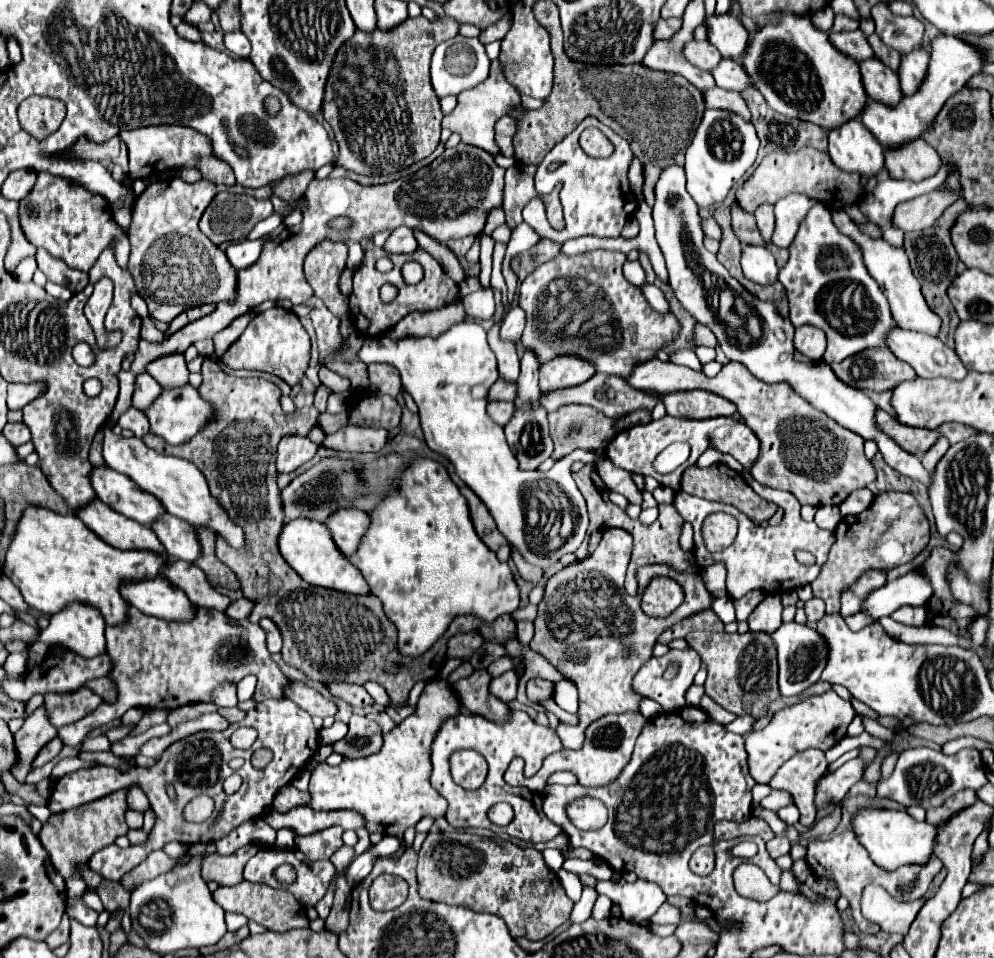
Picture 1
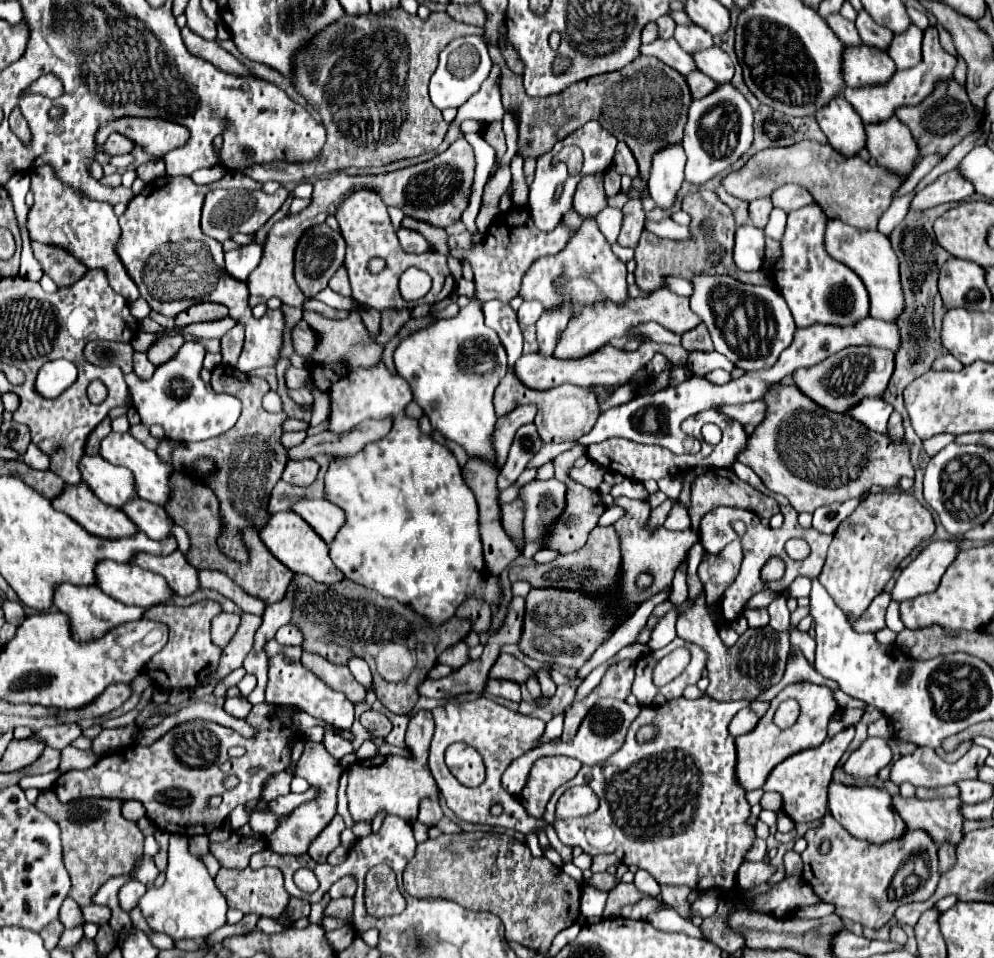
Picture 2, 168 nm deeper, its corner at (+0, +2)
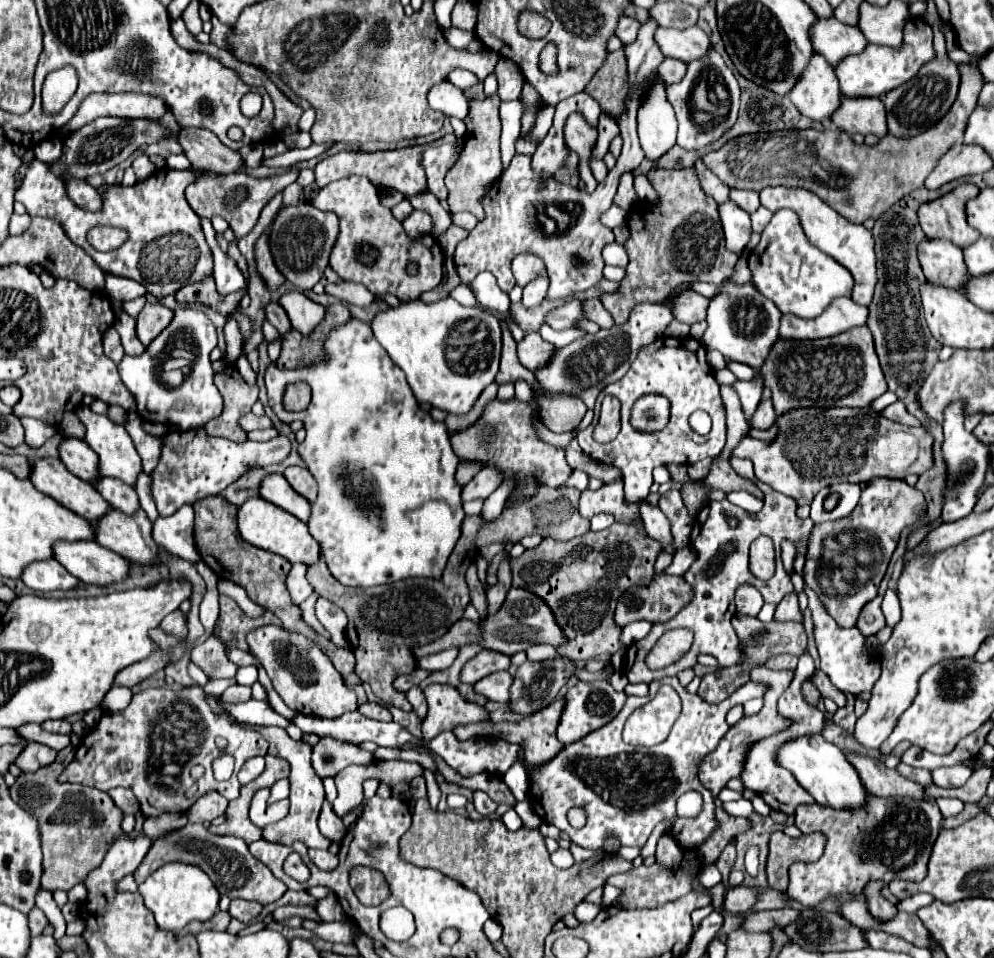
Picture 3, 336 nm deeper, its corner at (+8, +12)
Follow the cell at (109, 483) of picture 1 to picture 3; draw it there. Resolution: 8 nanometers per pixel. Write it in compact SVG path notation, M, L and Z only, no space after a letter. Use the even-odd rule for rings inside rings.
M63 438L59 444L59 458L81 480L95 482L99 478L95 452L79 438Z

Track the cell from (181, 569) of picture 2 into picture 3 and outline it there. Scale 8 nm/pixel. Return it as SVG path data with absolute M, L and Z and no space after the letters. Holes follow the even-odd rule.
M111 508L107 516L101 516L95 528L95 542L109 548L123 558L137 564L155 564L157 544L151 538L151 520L139 508L133 516Z

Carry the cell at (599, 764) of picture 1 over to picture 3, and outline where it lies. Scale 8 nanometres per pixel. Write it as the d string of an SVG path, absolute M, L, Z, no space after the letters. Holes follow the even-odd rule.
M579 680L565 694L565 708L563 708L563 714L559 718L557 738L561 740L561 744L573 744L579 738L587 736L589 732L605 726L623 708L625 698L627 698L625 692L613 690L613 686L609 684L609 680L595 680L595 682L583 682L583 680Z

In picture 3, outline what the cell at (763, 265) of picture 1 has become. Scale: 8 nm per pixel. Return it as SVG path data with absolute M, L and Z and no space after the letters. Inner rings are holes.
M731 200L719 204L719 216L725 232L725 242L727 250L741 254L741 250L747 246L749 236L751 236L751 220L749 214L743 212L737 204Z

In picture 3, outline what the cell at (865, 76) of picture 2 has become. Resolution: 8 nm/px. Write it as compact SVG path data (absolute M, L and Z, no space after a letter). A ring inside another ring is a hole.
M835 18L831 20L815 20L811 26L811 44L815 52L825 56L831 66L835 66L841 58L863 52L867 46L865 36L857 26L843 24Z

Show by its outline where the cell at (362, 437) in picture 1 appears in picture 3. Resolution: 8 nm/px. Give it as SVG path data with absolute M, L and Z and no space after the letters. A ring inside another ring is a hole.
M205 428L181 432L175 430L163 438L163 452L157 468L151 472L151 496L159 516L175 514L183 504L195 504L201 498L215 496L243 476L249 468L273 466L287 458L291 444L287 438L273 438L267 442L231 442L227 438L209 436Z

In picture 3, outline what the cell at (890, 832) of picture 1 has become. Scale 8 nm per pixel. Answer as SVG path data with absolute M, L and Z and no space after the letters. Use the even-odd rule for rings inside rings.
M821 734L815 736L799 736L791 742L785 742L777 750L777 764L781 768L787 768L797 782L823 806L831 808L863 808L865 806L865 786L857 774L855 768L847 762L843 752L827 742Z

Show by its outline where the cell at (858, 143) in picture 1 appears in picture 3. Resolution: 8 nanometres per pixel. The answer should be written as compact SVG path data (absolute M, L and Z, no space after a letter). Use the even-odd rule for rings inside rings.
M819 54L811 56L807 70L799 78L799 84L791 88L789 98L803 116L813 120L829 118L839 108L841 98L839 82L831 64Z

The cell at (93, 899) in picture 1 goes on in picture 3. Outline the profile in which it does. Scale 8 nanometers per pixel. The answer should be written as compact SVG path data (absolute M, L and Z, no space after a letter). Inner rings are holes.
M241 898L231 900L231 906L229 906L229 914L241 922L251 922L253 918L257 918L261 914L261 910L263 910L263 906L259 902L247 902Z

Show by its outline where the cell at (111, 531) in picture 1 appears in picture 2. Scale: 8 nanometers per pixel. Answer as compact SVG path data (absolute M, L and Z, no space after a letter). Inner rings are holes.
M83 482L77 486L65 486L63 494L51 504L99 538L129 538L139 532L123 510L101 502Z

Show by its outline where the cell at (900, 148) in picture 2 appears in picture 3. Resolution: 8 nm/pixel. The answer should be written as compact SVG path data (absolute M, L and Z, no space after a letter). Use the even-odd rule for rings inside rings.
M841 96L841 104L835 116L831 116L831 122L847 134L863 134L863 136L887 134L885 106L879 98L847 100L845 96Z

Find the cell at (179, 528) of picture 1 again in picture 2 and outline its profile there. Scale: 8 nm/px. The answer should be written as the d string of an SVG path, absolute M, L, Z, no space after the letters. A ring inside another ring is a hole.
M133 498L131 502L127 502L127 506L123 506L123 512L151 540L167 540L169 536L173 536L173 524L175 522L169 518L169 514L163 506L155 506L147 500Z

